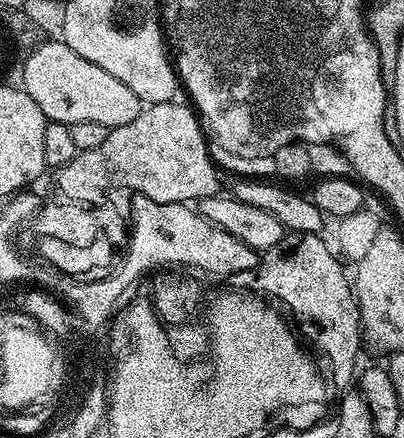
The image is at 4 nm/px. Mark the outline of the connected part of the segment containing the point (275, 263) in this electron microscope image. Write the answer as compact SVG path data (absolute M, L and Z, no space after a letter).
M286 233L279 246L271 247L270 250L262 253L256 268L238 271L237 274L227 278L227 284L234 291L245 291L252 295L263 295L270 299L280 300L293 313L299 314L303 319L317 324L322 330L319 346L324 358L327 360L329 368L329 370L327 369L328 381L334 389L345 390L354 383L358 369L357 358L359 350L361 346L363 347L360 310L359 304L355 300L348 272L346 274L343 270L343 266L339 262L340 257L335 252L336 257L334 256L323 238L320 233Z

